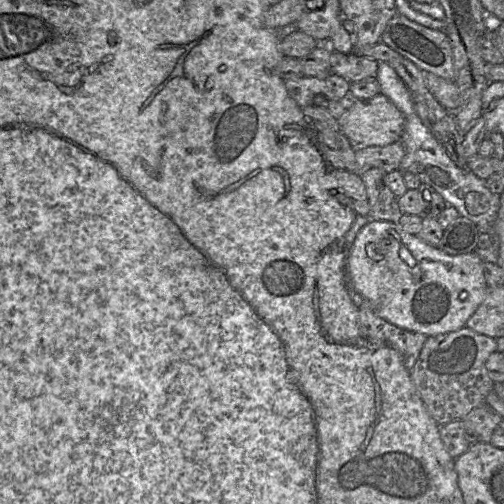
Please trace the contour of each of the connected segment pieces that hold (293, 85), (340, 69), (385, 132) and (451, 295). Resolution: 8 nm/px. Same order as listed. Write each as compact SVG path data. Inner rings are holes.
M303 76L298 79L285 80L284 83L288 94L300 108L311 105L316 95L323 95L329 100L339 100L330 90L324 77Z
M331 51L330 72L345 78L348 82L356 82L368 77L376 77L378 61L355 52L343 54Z
M380 93L370 99L348 99L346 110L337 124L355 147L386 146L400 140L405 119L399 109Z
M370 219L357 233L347 258L347 281L359 292L381 318L408 331L426 336L446 334L466 326L468 319L485 298L488 287L483 260L475 253L449 255L428 245L417 235L402 230L398 224Z

